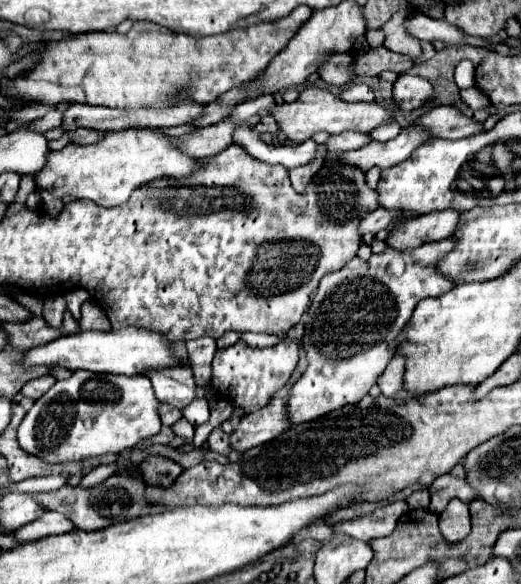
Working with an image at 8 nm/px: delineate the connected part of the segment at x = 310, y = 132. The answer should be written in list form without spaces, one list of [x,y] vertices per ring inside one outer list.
[[[307,87],[299,99],[295,103],[283,103],[277,105],[275,109],[271,109],[271,115],[275,117],[279,129],[285,133],[285,137],[299,145],[303,141],[307,141],[309,137],[313,137],[319,131],[325,131],[329,135],[337,135],[343,131],[359,131],[359,133],[371,133],[373,129],[377,129],[383,123],[393,121],[393,113],[387,111],[381,103],[377,101],[359,101],[359,103],[347,103],[339,97],[335,97],[329,89],[319,89],[319,87]]]

